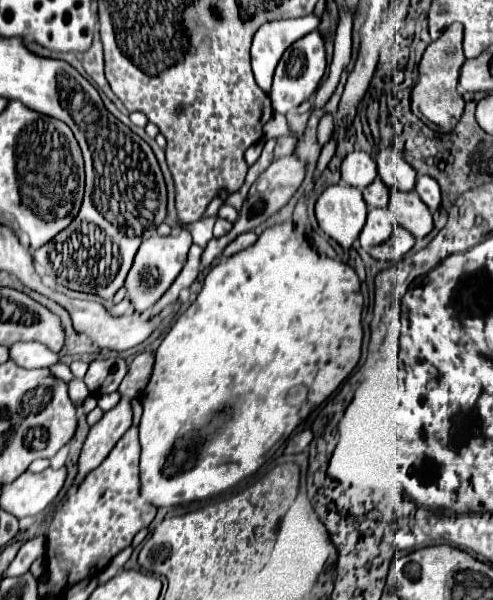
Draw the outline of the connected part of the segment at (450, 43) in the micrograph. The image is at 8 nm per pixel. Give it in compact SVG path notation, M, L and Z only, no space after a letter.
M461 24L449 26L445 30L445 34L441 34L439 40L431 42L419 64L419 82L413 86L413 92L411 92L413 114L429 120L441 132L451 132L463 114L463 98L457 92L459 70L465 60L461 42L463 42L463 26Z

